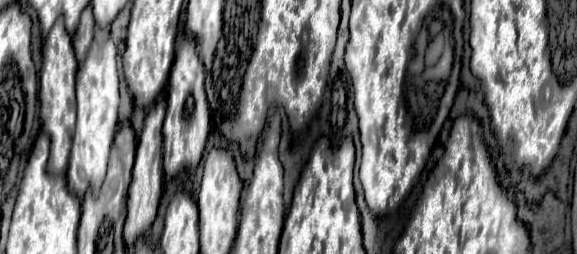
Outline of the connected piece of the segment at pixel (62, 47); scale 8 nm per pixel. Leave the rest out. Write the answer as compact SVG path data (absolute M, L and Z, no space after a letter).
M63 20L53 24L49 36L43 40L43 62L39 72L39 114L43 122L43 130L51 138L51 156L49 156L49 172L51 174L65 174L69 148L71 148L71 134L75 128L75 72L77 60L71 46L71 36L63 28Z

